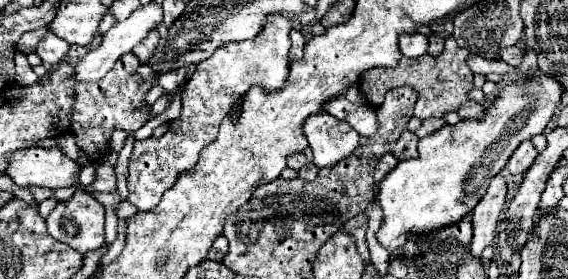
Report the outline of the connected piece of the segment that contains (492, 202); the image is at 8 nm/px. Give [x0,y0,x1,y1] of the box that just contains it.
[470,175,506,257]

